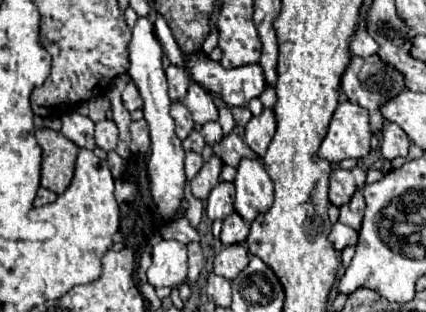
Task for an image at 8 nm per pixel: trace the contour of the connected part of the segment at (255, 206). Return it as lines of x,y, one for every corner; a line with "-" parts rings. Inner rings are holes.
243,159
235,177
235,211
253,223
257,215
265,213
273,203
273,183
259,159

